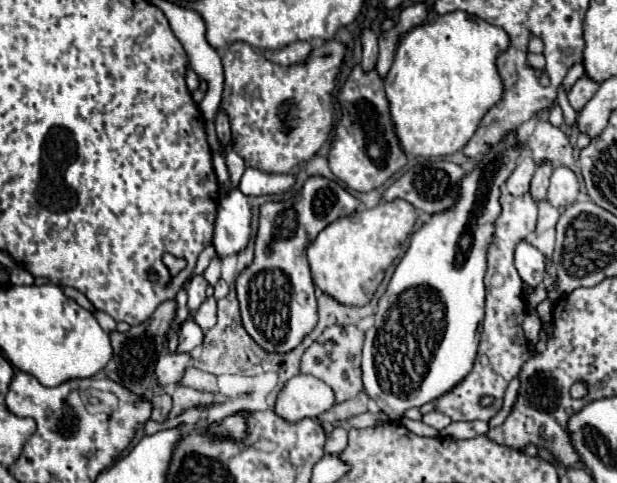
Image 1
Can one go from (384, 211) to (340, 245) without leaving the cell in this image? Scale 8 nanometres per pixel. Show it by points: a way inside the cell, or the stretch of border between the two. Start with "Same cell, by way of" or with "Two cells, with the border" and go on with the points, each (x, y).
Same cell, by way of (341, 246)

